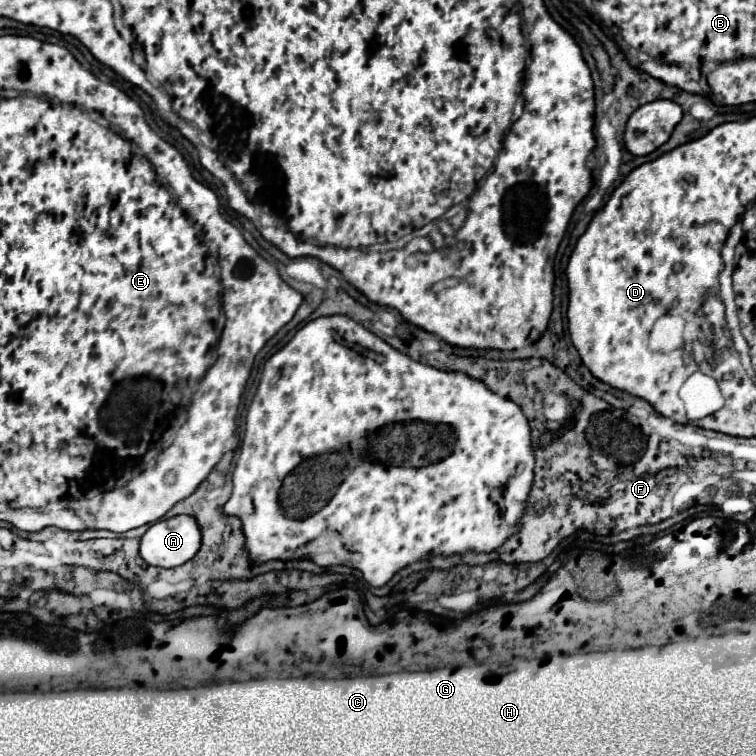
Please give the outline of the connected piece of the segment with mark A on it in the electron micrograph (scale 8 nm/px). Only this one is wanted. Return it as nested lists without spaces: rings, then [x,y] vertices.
[[[190,515],[162,519],[142,535],[140,557],[148,565],[178,567],[200,549],[200,529]]]

